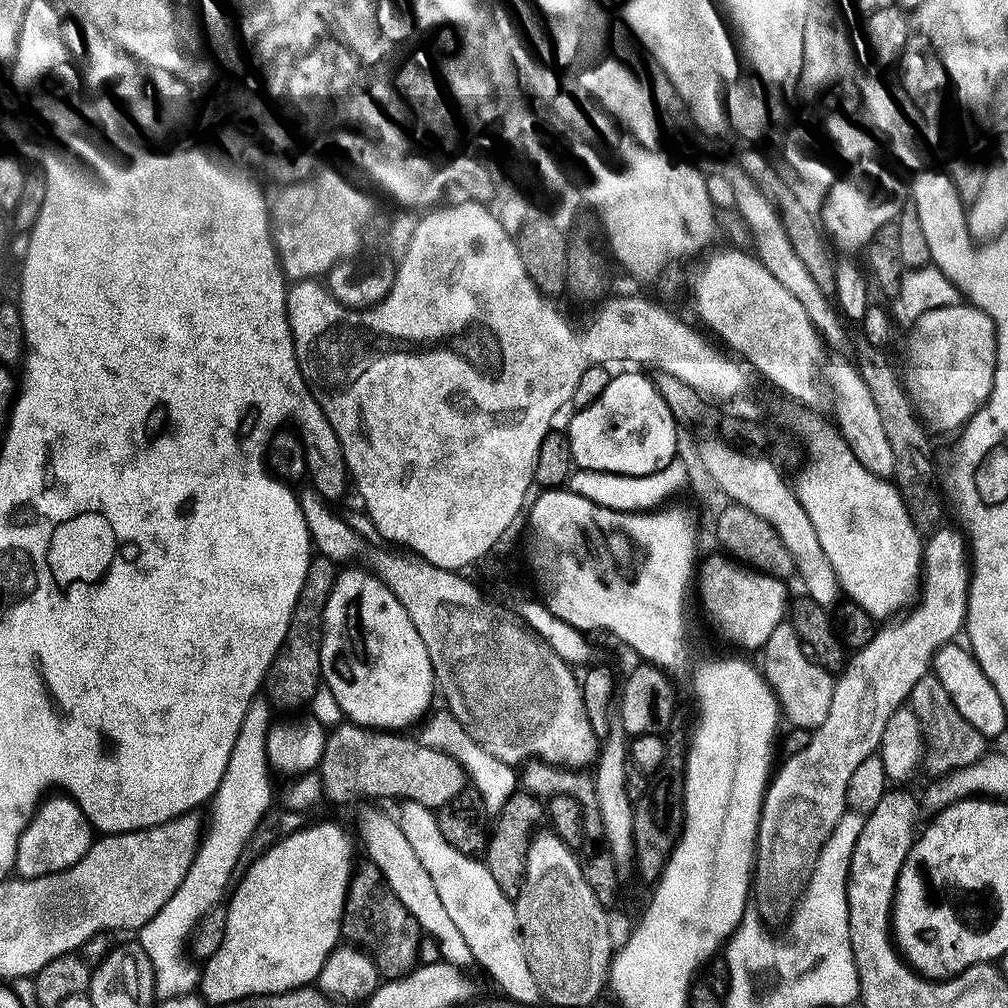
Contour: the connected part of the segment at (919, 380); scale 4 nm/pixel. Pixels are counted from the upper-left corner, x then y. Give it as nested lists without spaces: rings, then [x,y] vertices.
[[[959,302],[927,310],[907,332],[902,382],[920,420],[932,423],[940,432],[963,429],[964,423],[988,400],[992,389],[996,365],[994,322],[981,308]]]

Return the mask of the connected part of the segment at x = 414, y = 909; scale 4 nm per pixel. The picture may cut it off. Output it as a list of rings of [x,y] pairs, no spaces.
[[[364,808],[360,812],[360,836],[364,839],[364,848],[368,851],[367,859],[384,872],[386,882],[394,890],[396,897],[406,906],[408,913],[420,923],[427,935],[433,936],[440,944],[440,954],[449,964],[455,966],[471,965],[470,946],[466,946],[466,938],[458,931],[458,926],[446,915],[446,909],[438,898],[438,890],[434,890],[434,882],[430,882],[430,874],[418,862],[410,842],[406,842],[406,834],[402,834],[399,823],[392,820],[380,808]]]

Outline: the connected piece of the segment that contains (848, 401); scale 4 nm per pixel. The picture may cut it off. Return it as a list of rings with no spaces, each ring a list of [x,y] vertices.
[[[849,359],[848,361],[832,360],[829,364],[828,362],[829,360],[823,365],[822,380],[827,391],[832,391],[833,398],[840,403],[836,408],[836,417],[834,417],[836,427],[844,436],[844,441],[854,450],[858,462],[862,462],[862,466],[866,466],[866,470],[870,470],[876,476],[891,477],[896,470],[894,450],[890,450],[890,438],[886,438],[886,429],[882,426],[882,417],[878,414],[878,406],[874,406],[874,398],[870,398],[870,388],[864,384],[864,379],[860,377],[859,368]]]

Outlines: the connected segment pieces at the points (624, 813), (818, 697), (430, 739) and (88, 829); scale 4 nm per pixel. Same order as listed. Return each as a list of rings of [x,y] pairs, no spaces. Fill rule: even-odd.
[[[614,712],[610,718],[608,732],[598,748],[597,759],[594,764],[593,780],[595,782],[595,800],[599,806],[599,823],[604,828],[604,836],[615,861],[634,860],[633,842],[633,805],[626,796],[626,770],[628,767],[628,735],[619,713]]]
[[[783,622],[777,626],[764,644],[762,655],[764,678],[780,704],[783,719],[793,728],[814,730],[822,726],[822,722],[826,722],[827,712],[830,711],[834,676],[804,653],[804,645],[791,623]]]
[[[445,708],[435,709],[420,727],[422,727],[420,733],[417,733],[416,736],[419,743],[454,756],[464,768],[465,773],[468,773],[471,785],[476,787],[482,796],[484,808],[488,814],[495,816],[499,813],[502,806],[518,790],[520,780],[515,767],[508,763],[499,762],[498,758],[494,758],[492,754],[482,749],[482,746],[478,746],[470,734],[467,734],[465,727],[458,722],[458,718],[455,718],[454,714],[450,714]]]
[[[52,795],[41,801],[19,838],[14,870],[21,879],[33,880],[36,877],[49,876],[51,873],[69,869],[89,852],[92,845],[94,829],[85,812],[70,796]]]

